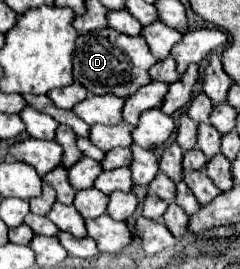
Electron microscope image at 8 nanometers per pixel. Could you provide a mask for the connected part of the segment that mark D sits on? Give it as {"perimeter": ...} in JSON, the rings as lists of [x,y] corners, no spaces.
{"perimeter":[[[102,28],[100,32],[80,34],[74,50],[74,80],[82,84],[90,94],[114,94],[114,96],[130,96],[142,84],[150,82],[148,68],[156,64],[156,58],[146,48],[142,36],[126,36],[118,34],[110,28]]]}

